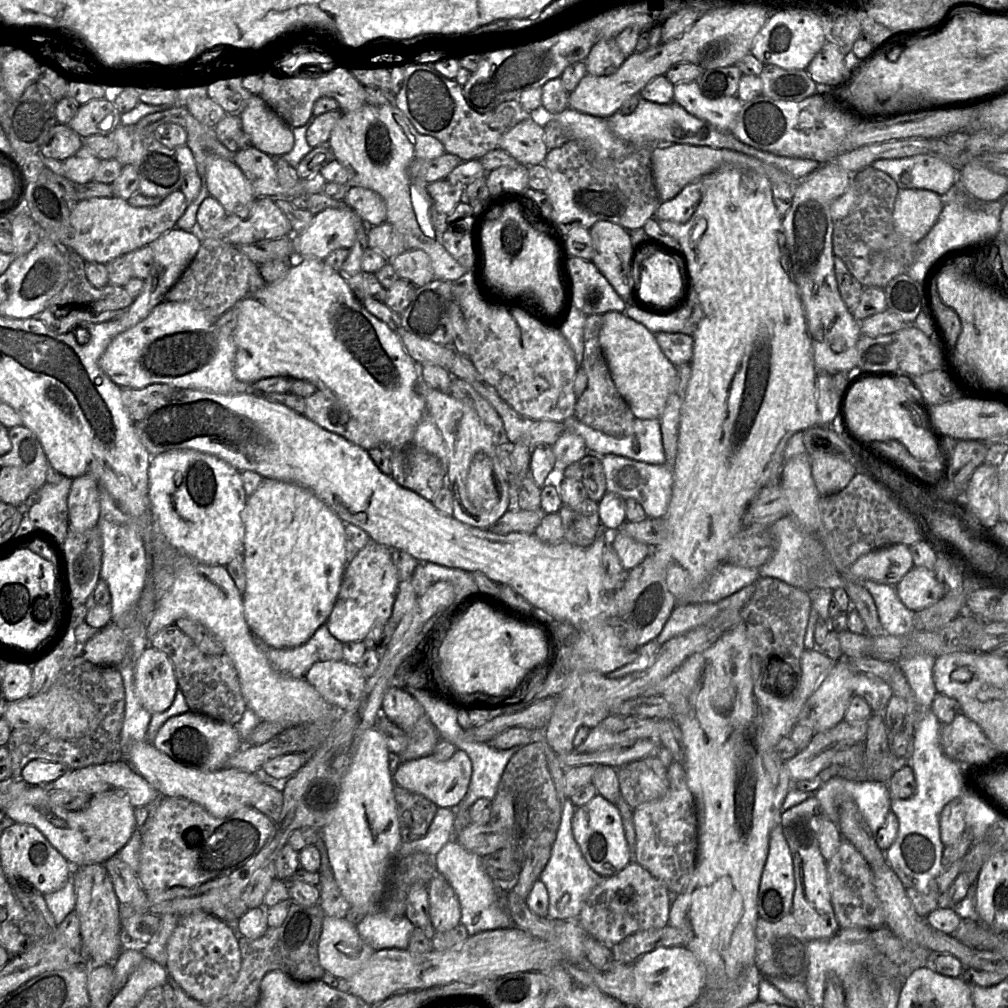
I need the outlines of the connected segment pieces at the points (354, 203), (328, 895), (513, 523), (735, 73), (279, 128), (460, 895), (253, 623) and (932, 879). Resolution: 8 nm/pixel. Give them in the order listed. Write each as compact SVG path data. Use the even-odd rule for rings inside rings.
M351 186L343 201L363 219L368 228L387 220L384 200L370 189Z
M321 852L320 857L321 857L321 865L320 865L320 870L319 870L319 875L320 875L320 884L319 887L319 903L318 905L321 907L323 910L325 916L331 916L331 917L336 917L336 918L344 918L346 914L349 912L351 909L350 904L348 901L343 897L341 894L335 879L333 878L331 874L331 867L328 862L327 856L322 856Z
M542 508L536 510L508 510L491 528L490 531L500 535L509 533L533 534L546 513Z
M737 65L704 70L696 80L702 93L709 98L736 96L743 76Z
M252 95L238 115L243 132L251 138L252 147L272 157L292 151L292 128L259 95Z
M449 841L435 856L435 866L453 888L460 904L461 925L469 935L516 927L499 900L499 892L481 866L481 858L467 851L457 841Z
M264 479L248 497L242 519L246 572L246 589L242 597L249 628L269 648L286 649L303 645L326 623L335 605L347 565L345 523L303 486L271 479Z
M901 667L892 676L890 686L894 695L902 698L907 705L904 727L914 742L912 758L907 765L913 769L916 791L909 799L890 800L890 810L898 817L899 829L895 841L885 851L885 855L905 888L914 889L922 894L941 896L937 889L936 878L943 867L942 857L945 847L940 836L940 813L943 807L951 800L960 798L972 845L979 842L1001 816L964 788L961 777L963 766L947 757L941 748L942 724L932 708L925 708L918 702Z

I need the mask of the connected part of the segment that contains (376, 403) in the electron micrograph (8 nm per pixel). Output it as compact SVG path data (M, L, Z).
M297 258L284 278L250 293L234 308L237 320L232 338L237 379L249 384L273 376L307 380L318 389L330 390L379 440L379 448L392 451L412 445L415 429L427 414L418 366L406 352L399 336L363 307L347 282L324 260Z

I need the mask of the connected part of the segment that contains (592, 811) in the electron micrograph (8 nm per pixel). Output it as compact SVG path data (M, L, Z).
M599 793L587 804L576 807L571 828L584 859L601 877L613 876L632 862L619 810Z

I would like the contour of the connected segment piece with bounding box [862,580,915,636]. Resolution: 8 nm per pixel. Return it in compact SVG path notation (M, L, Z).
M871 580L862 581L862 584L875 602L885 632L902 636L914 631L915 612L902 603L894 586Z

